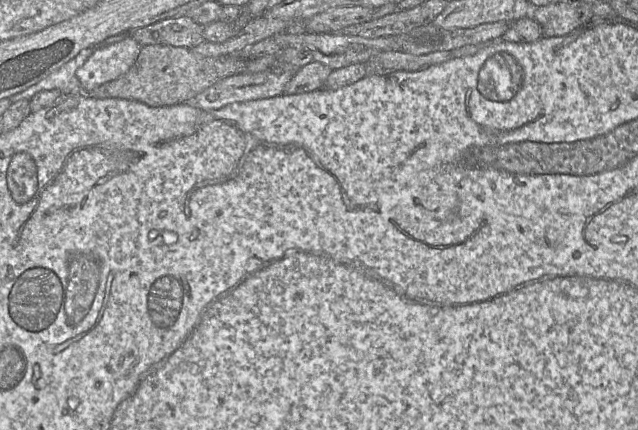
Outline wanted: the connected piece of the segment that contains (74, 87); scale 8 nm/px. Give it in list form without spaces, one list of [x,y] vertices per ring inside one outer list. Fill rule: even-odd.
[[[121,33],[108,37],[94,46],[82,50],[76,57],[71,59],[45,79],[20,93],[10,96],[8,99],[10,99],[11,103],[15,103],[20,100],[30,100],[36,93],[43,90],[58,90],[62,95],[83,93],[81,84],[76,76],[77,70],[83,66],[96,49],[121,41],[126,38],[128,34],[129,33]]]

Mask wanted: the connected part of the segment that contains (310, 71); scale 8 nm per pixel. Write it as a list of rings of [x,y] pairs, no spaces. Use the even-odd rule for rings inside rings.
[[[311,62],[295,71],[283,94],[298,95],[324,87],[332,69],[319,62]]]

